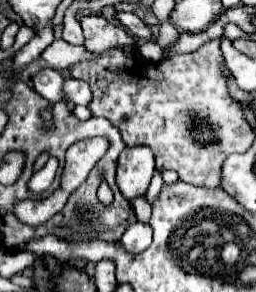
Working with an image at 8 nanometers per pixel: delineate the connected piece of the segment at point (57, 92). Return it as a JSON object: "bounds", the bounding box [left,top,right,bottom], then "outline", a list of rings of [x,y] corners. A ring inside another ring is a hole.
{"bounds":[34,68,72,110],"outline":[[[44,68],[40,70],[34,78],[34,90],[44,98],[48,100],[50,104],[56,104],[56,102],[64,102],[70,110],[72,110],[72,102],[68,102],[68,98],[64,98],[64,76],[54,70],[54,68]]]}

